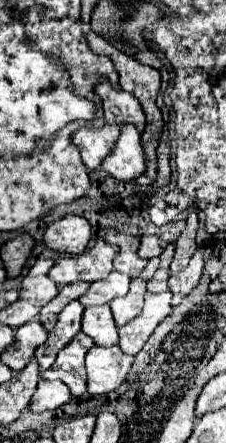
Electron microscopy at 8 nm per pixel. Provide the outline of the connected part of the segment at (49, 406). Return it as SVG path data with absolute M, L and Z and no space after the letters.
M39 380L39 386L31 398L29 410L31 412L45 412L45 410L55 410L63 404L67 404L71 398L69 388L63 382L49 382L49 380Z

